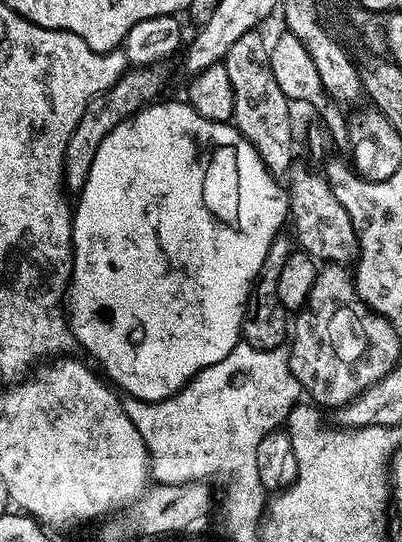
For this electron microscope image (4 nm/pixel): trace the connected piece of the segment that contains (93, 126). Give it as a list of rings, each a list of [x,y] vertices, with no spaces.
[[[154,64],[129,68],[118,82],[114,82],[104,94],[99,94],[87,105],[81,120],[77,120],[77,128],[73,128],[73,136],[69,136],[69,144],[65,144],[63,184],[68,191],[78,192],[85,188],[85,180],[89,180],[89,168],[93,168],[93,159],[97,157],[97,148],[101,148],[101,140],[105,140],[105,136],[109,136],[117,124],[133,117],[138,110],[162,95],[159,93],[167,86],[165,66]]]

